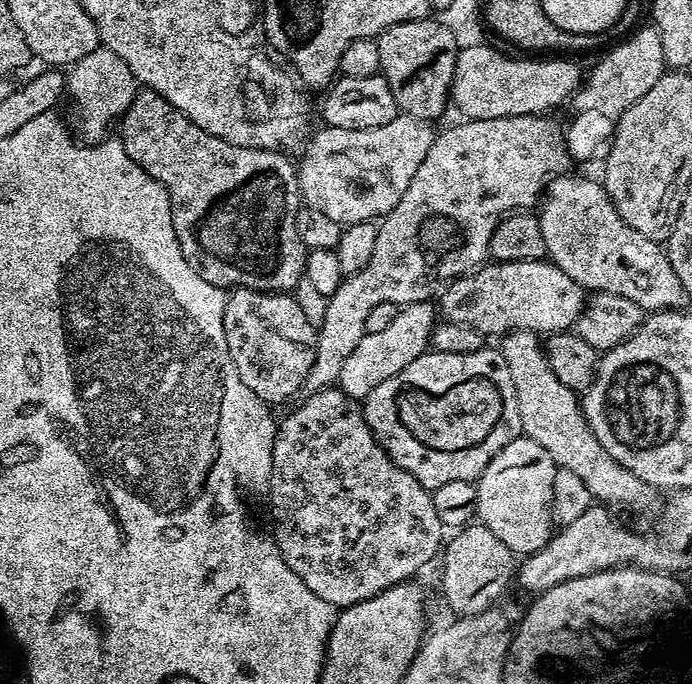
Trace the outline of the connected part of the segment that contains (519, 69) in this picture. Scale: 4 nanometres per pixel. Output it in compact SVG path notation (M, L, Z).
M485 42L478 46L470 46L469 48L461 48L456 53L456 69L454 70L454 78L452 79L452 90L450 93L451 103L456 104L456 108L461 112L461 117L470 120L485 120L486 118L510 118L511 116L532 116L535 114L544 114L549 110L547 108L556 108L560 103L572 98L577 89L582 84L582 72L580 74L580 68L575 64L575 59L572 58L524 58L528 60L519 60L516 56L507 56L504 52L499 52L496 48L491 48L491 43Z

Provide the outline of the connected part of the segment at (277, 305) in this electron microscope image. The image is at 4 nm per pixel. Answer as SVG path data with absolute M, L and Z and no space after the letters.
M237 288L227 293L224 301L224 333L226 334L226 346L230 358L234 362L234 370L238 370L238 378L242 378L242 382L256 395L260 400L269 406L277 406L283 400L288 400L296 391L301 391L304 380L310 372L310 366L314 362L314 354L316 353L316 333L317 325L306 322L306 314L302 314L302 306L298 306L295 295L285 294L282 292L255 292L249 288Z

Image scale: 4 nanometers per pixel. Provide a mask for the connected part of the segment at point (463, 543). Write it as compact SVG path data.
M479 522L465 524L453 536L456 537L442 548L444 565L440 568L440 588L452 614L473 616L493 607L494 602L499 601L496 599L503 594L504 587L513 581L514 554L506 542L495 536L494 530Z

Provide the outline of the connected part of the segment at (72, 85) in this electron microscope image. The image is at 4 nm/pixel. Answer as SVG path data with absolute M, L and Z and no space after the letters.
M103 46L86 54L86 58L71 65L66 72L66 96L72 99L76 107L75 131L80 131L85 141L99 141L107 133L104 131L111 126L112 120L114 124L123 117L137 91L138 85L134 74L130 74L130 66L126 66L118 54Z

